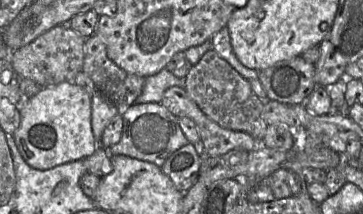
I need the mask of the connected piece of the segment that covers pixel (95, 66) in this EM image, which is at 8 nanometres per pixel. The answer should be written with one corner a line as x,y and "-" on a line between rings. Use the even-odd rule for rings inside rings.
96,34
87,37
85,40
83,71
94,82
97,90
114,103
119,110
125,110
134,104
135,100
142,93
145,77
129,73
116,65
108,57
106,45

